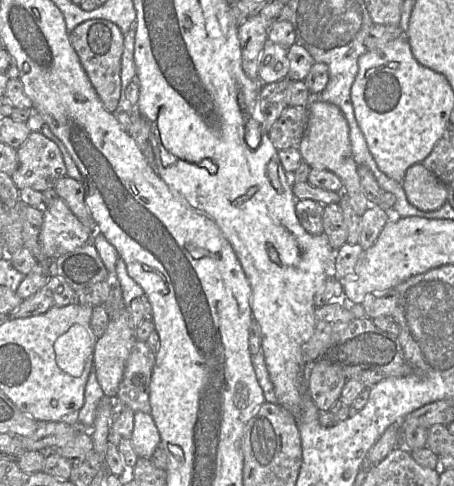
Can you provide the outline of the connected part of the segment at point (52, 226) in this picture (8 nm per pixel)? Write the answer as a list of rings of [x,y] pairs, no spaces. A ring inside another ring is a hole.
[[[59,197],[49,206],[43,206],[43,224],[39,238],[44,254],[49,259],[56,260],[61,255],[91,242],[92,232],[78,220],[65,201]]]

